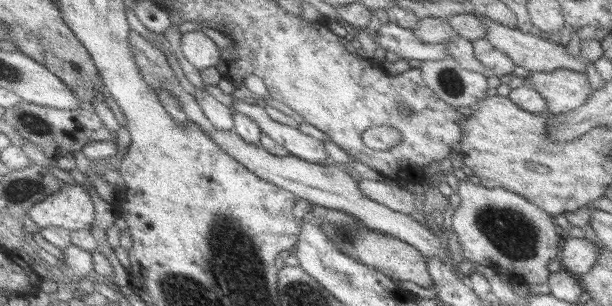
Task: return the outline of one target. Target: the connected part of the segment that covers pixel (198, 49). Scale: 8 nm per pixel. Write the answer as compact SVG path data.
M201 31L181 34L180 48L185 59L199 72L222 63L223 52L219 46Z

